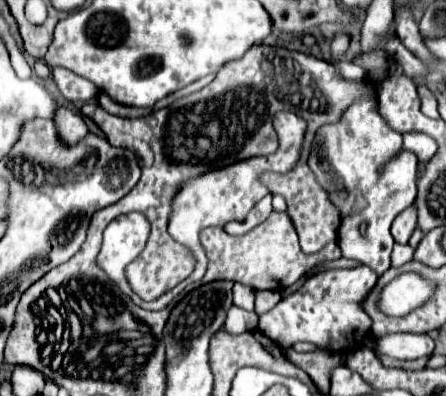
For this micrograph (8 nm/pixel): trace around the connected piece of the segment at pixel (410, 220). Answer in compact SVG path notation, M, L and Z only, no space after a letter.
M414 205L408 207L404 213L400 213L392 223L392 237L396 243L408 243L412 231L416 229L418 213L414 211Z

